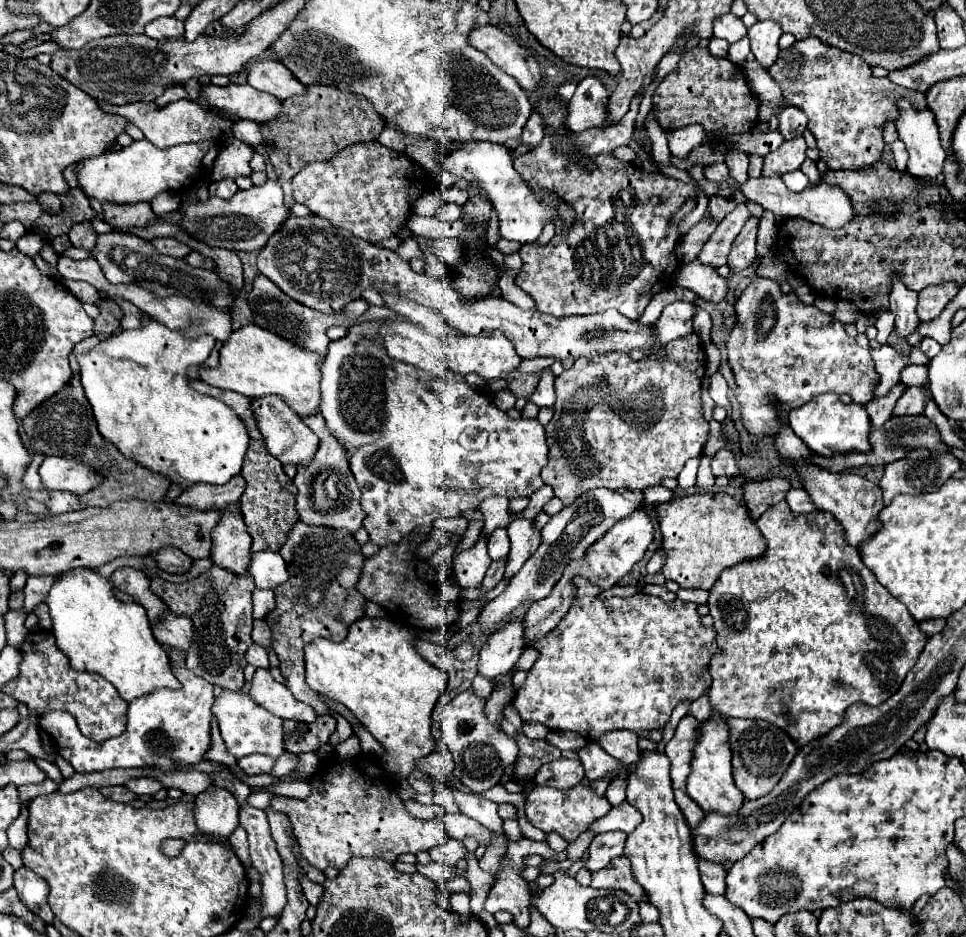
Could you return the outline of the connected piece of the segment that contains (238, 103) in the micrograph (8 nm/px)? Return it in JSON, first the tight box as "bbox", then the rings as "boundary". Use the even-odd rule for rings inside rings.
{"bbox":[202,84,282,122],"boundary":[[[228,84],[224,88],[220,86],[204,86],[202,94],[214,108],[222,112],[230,112],[236,118],[246,118],[254,122],[270,122],[276,120],[282,112],[282,100],[276,100],[264,92],[254,90],[248,84]]]}

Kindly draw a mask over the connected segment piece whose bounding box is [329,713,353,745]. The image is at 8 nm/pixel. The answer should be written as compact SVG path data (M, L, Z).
M336 713L333 714L334 718L336 718L337 721L337 727L336 727L336 732L334 732L331 737L329 742L332 745L337 745L346 739L348 739L350 736L353 735L353 729L350 725L350 723L342 717L340 714Z

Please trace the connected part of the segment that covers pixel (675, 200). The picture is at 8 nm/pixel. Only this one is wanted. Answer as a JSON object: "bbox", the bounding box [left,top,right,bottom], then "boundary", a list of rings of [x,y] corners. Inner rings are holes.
{"bbox":[514,92,696,320],"boundary":[[[644,92],[632,98],[630,110],[624,114],[622,124],[590,128],[572,136],[570,144],[576,150],[592,154],[587,155],[588,160],[584,164],[574,164],[562,160],[564,156],[554,156],[552,128],[544,130],[546,136],[540,146],[514,160],[514,168],[532,188],[554,190],[578,214],[576,226],[568,234],[556,232],[550,244],[540,248],[530,244],[522,246],[518,252],[522,258],[522,268],[516,276],[516,284],[536,300],[538,312],[572,316],[616,308],[624,316],[638,320],[650,298],[672,284],[672,278],[680,266],[674,254],[678,230],[668,222],[686,198],[696,198],[696,188],[692,184],[684,184],[659,173],[647,173],[639,168],[635,168],[634,172],[637,179],[634,188],[628,170],[614,170],[617,159],[612,155],[612,150],[630,142],[632,124],[636,122],[642,98]]]}

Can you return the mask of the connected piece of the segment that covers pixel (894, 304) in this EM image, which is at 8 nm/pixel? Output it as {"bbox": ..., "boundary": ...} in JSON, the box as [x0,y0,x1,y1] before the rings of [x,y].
{"bbox":[888,274,918,352],"boundary":[[[892,274],[892,290],[890,290],[890,310],[896,316],[896,336],[888,338],[888,344],[892,344],[900,352],[908,352],[910,346],[904,342],[908,334],[912,334],[918,326],[918,316],[916,316],[916,304],[918,304],[918,294],[908,290],[908,286]]]}

